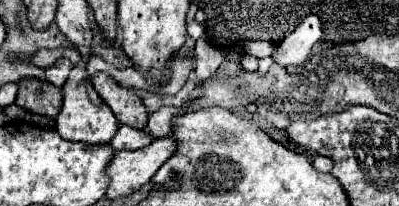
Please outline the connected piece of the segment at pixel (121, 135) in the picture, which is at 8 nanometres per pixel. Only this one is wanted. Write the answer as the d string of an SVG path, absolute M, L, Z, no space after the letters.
M120 126L110 144L118 152L120 150L138 150L138 148L148 146L152 142L152 138L154 136L150 136L144 130L134 130L134 128L128 128L128 126Z

